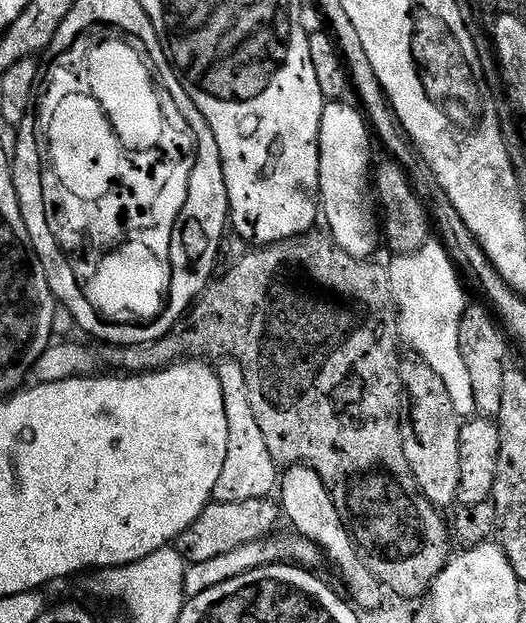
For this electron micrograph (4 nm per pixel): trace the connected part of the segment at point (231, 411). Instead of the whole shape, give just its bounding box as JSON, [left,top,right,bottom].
[212,358,278,503]

